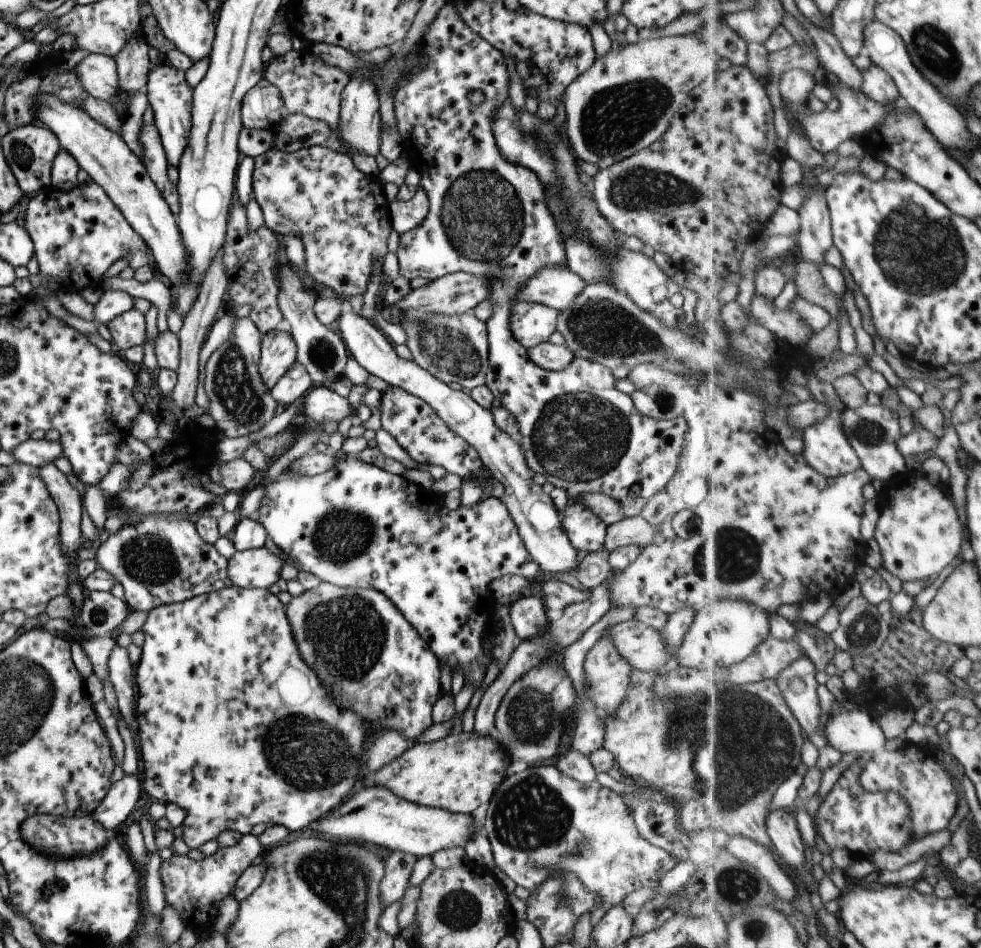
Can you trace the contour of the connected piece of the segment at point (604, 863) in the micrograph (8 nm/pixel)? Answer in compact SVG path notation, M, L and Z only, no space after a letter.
M554 764L549 766L536 765L534 767L528 767L523 772L506 776L506 778L504 778L504 782L502 782L502 784L494 790L494 794L492 794L492 798L490 798L486 813L486 820L482 830L488 837L492 846L495 864L516 883L516 886L522 886L522 888L526 888L529 892L534 892L534 890L536 890L536 888L538 888L544 880L548 880L548 878L552 878L552 876L556 876L556 874L572 872L572 874L576 874L576 876L578 876L578 880L584 884L584 888L586 888L586 890L590 890L590 892L598 894L602 900L602 904L591 912L592 932L594 932L594 928L600 924L600 920L606 916L606 912L608 912L608 910L612 910L612 908L616 905L619 905L620 902L622 902L628 894L634 892L634 890L640 890L640 888L651 888L656 892L657 886L660 884L660 879L665 874L668 874L668 872L676 866L678 861L677 858L672 856L669 852L662 850L660 847L655 847L653 844L646 841L645 838L640 836L635 818L627 807L624 797L618 795L610 788L602 786L597 780L589 782L588 784L582 784L569 776L564 776L564 774L562 774L562 772L560 772Z

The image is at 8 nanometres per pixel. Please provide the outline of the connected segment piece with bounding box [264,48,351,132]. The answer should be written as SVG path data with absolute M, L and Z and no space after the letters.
M290 48L284 54L274 55L266 63L264 78L280 90L285 113L304 114L312 120L326 122L333 132L338 129L341 94L351 79L344 70L328 66L311 51L298 53Z

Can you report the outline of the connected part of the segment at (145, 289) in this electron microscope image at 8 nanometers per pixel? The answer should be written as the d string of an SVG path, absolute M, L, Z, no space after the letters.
M112 276L104 280L103 287L106 290L124 291L134 298L146 298L151 304L157 308L157 328L159 334L168 330L166 316L170 308L174 307L174 292L172 287L166 286L164 282L157 279L149 280L148 282L138 282L138 280L120 279L118 276Z

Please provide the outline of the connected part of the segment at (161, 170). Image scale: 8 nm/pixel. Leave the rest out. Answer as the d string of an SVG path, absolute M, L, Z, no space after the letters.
M155 123L143 124L140 130L140 144L142 144L142 162L148 170L150 178L168 203L172 214L178 218L179 192L177 185L172 183L167 175L168 158Z

